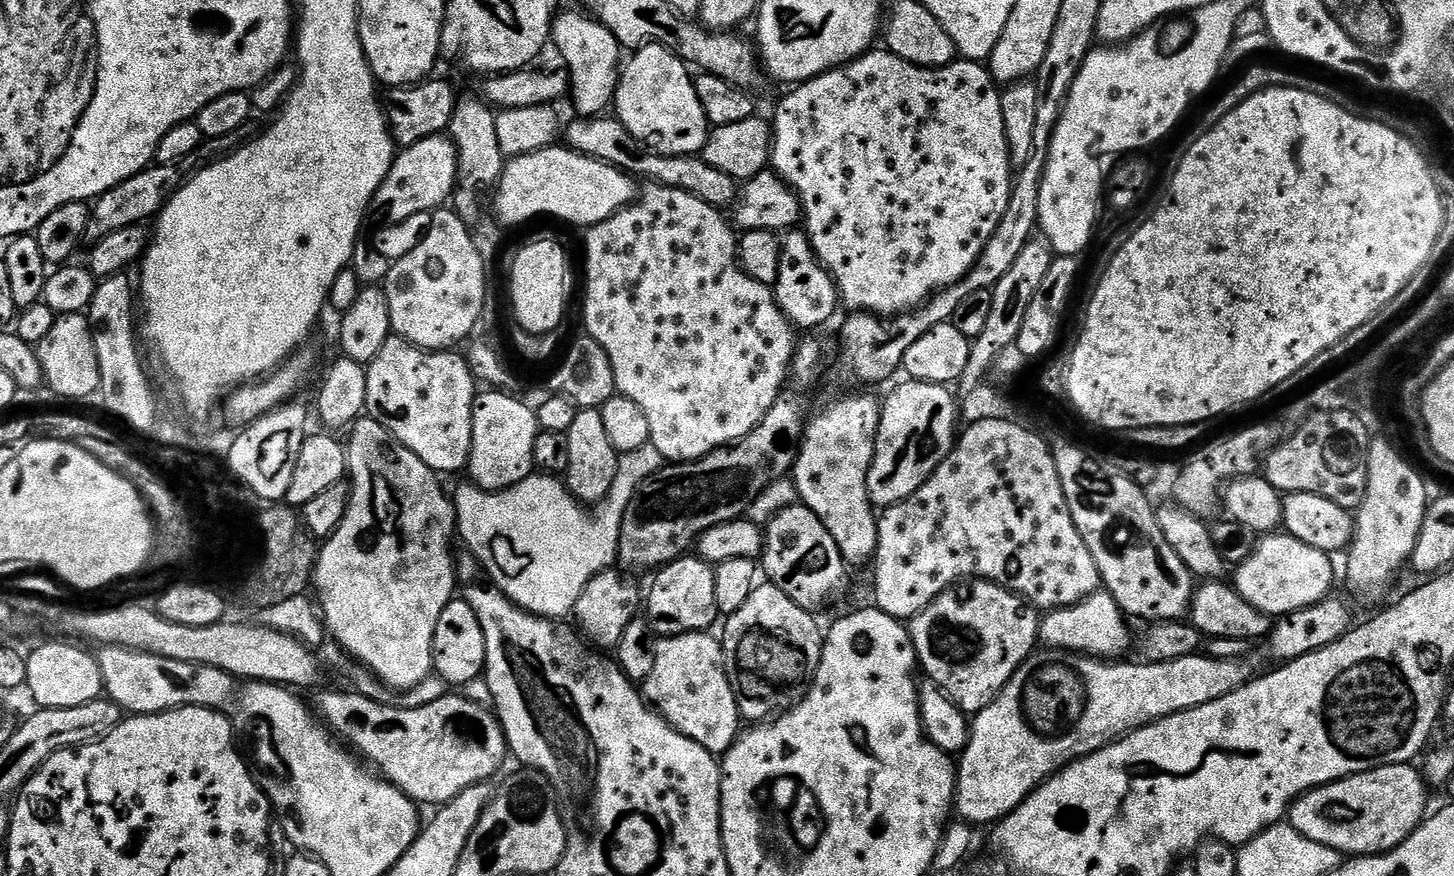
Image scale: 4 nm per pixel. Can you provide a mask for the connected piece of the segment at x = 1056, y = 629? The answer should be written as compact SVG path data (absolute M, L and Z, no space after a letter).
M1101 590L1090 594L1073 608L1051 609L1040 621L1038 640L1048 650L1082 652L1097 658L1120 658L1134 644L1134 636L1128 633L1127 622L1126 613L1118 606L1116 599L1107 590Z

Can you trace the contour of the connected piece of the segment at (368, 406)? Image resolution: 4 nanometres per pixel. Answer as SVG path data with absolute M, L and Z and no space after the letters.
M391 335L378 350L378 358L366 365L366 402L364 407L371 419L377 420L399 444L405 444L426 466L437 474L443 472L463 473L468 466L472 449L472 407L478 395L467 359L456 350L429 350L419 348L398 335Z

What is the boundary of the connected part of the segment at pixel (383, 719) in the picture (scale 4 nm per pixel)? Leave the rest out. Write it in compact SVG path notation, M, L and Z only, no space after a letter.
M338 690L338 692L322 693L317 698L316 704L314 703L314 708L319 719L353 753L363 757L383 779L405 792L411 800L416 801L417 805L443 806L458 798L462 790L491 781L493 779L491 776L503 766L504 756L509 755L508 739L504 737L500 721L487 707L475 704L464 694L448 695L441 694L437 701L406 706L410 708L395 708L392 704L382 704L386 702L381 702L379 699L371 700L357 693Z

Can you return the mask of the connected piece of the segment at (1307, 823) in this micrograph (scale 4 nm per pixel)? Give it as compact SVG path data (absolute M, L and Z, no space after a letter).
M1391 764L1313 788L1293 802L1288 809L1287 823L1298 834L1352 858L1389 852L1420 827L1429 811L1429 785L1421 769L1412 767L1416 766Z

